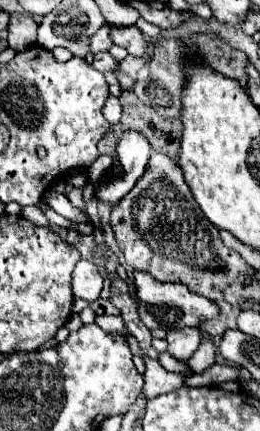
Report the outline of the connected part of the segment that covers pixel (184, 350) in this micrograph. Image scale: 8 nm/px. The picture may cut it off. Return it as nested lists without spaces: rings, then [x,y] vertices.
[[[172,330],[166,336],[166,342],[168,342],[166,352],[180,362],[188,362],[200,344],[200,338],[202,336],[198,330]]]

